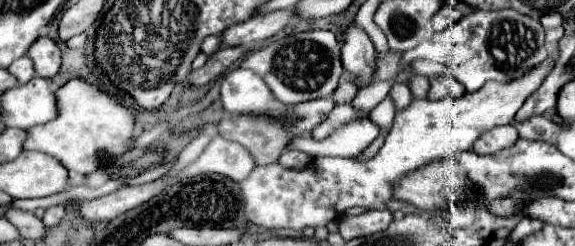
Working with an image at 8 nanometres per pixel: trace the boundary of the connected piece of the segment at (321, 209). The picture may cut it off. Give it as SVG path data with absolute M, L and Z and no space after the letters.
M551 50L541 64L507 84L487 82L477 92L463 94L461 98L443 98L439 102L413 100L405 110L395 114L395 124L385 144L369 160L321 156L301 170L285 168L279 162L257 166L243 182L239 182L245 204L245 220L267 230L303 230L307 226L327 226L353 206L361 206L365 210L385 210L387 202L393 200L397 182L403 176L431 162L467 152L483 132L509 124L523 102L543 84L557 60L559 52Z

